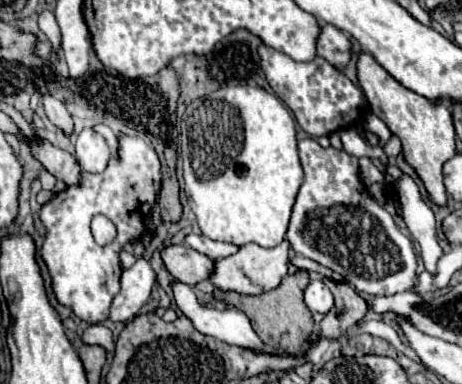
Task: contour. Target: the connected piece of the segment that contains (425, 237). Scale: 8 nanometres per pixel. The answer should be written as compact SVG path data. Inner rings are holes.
M401 175L399 179L399 199L403 205L403 221L413 235L413 239L419 243L421 249L421 259L425 269L435 275L437 273L437 263L443 257L443 251L437 243L437 229L435 229L435 217L429 205L421 199L417 183Z

